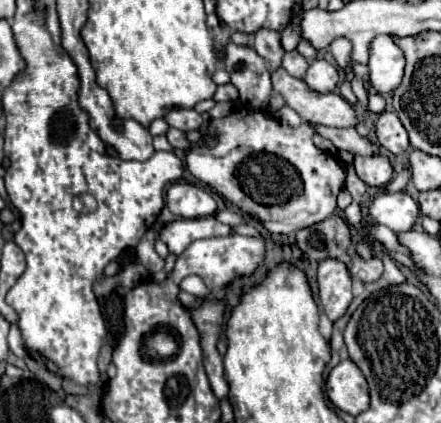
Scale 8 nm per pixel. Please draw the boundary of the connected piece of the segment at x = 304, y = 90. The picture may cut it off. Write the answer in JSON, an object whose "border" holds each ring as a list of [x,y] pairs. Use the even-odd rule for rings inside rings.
{"border":[[[283,68],[271,72],[271,82],[273,90],[283,96],[285,104],[291,106],[303,120],[311,124],[335,128],[351,128],[359,124],[355,108],[335,92],[321,94],[309,90],[309,86],[303,80],[293,78]]]}

